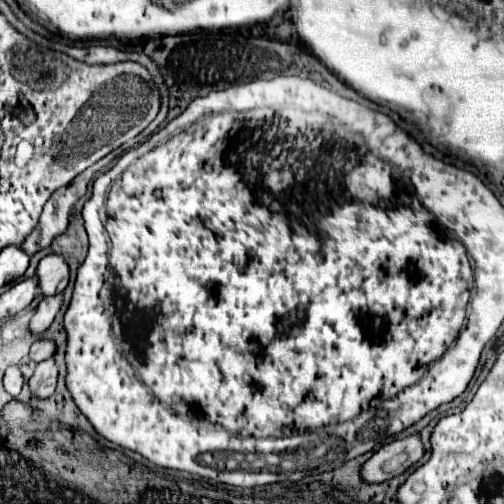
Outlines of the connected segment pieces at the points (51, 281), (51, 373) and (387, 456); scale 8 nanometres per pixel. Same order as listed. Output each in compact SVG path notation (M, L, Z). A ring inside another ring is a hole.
M46 255L38 265L40 291L44 295L62 293L70 281L70 269L62 255Z
M54 357L38 363L32 379L30 379L30 389L38 397L50 397L56 389L56 379L58 379L58 365Z
M408 435L404 439L394 439L380 447L362 467L362 477L368 483L382 483L388 481L400 473L404 473L408 467L418 463L424 455L424 445L420 441L420 435Z

